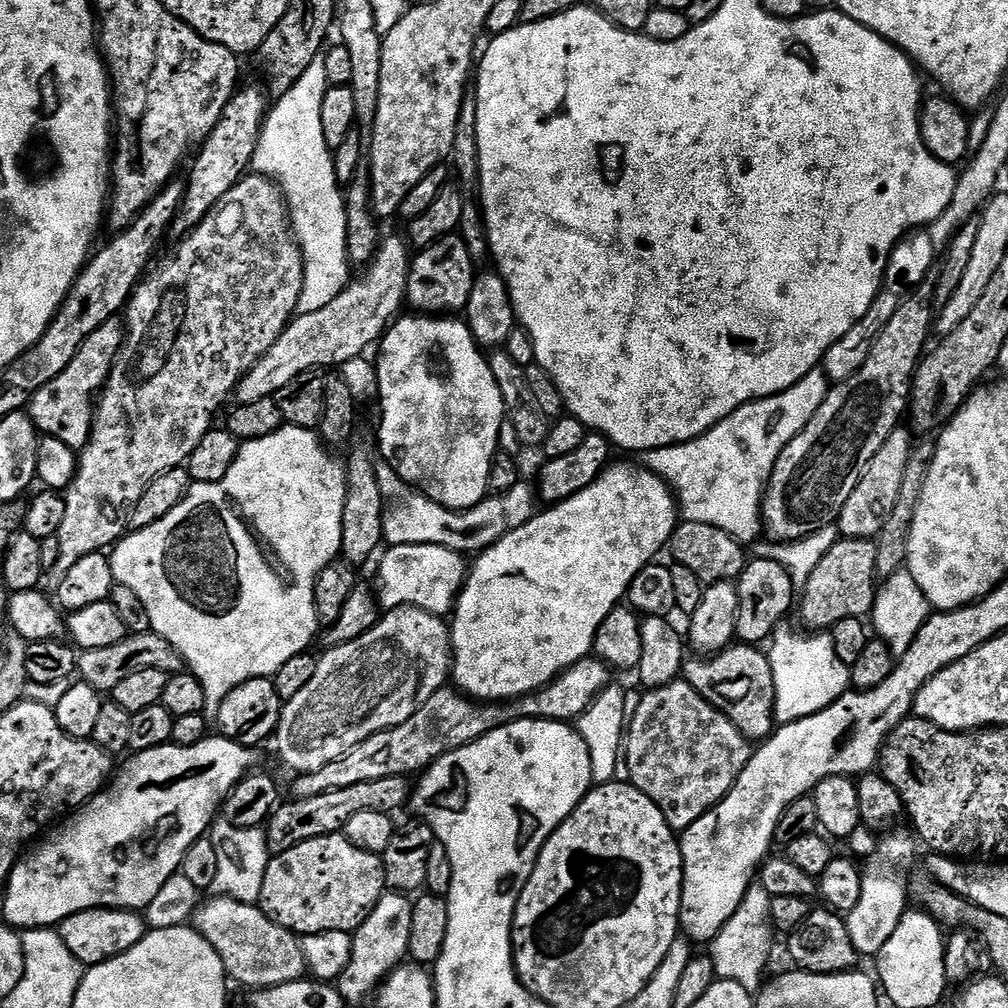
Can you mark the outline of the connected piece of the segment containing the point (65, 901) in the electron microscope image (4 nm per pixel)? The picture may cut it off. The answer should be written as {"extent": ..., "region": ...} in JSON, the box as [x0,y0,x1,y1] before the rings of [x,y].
{"extent":[3,734,257,930],"region":[[[212,734],[194,746],[169,742],[154,750],[129,755],[107,787],[63,821],[64,828],[53,827],[17,860],[8,876],[3,923],[17,930],[52,928],[70,918],[70,914],[91,908],[147,909],[158,890],[180,872],[186,850],[211,829],[225,798],[257,767],[256,754],[256,748]]]}

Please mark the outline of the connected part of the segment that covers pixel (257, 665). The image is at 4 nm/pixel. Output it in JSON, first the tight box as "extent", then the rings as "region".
{"extent":[110,424,348,717],"region":[[[293,424],[279,428],[274,434],[266,434],[266,438],[254,438],[241,443],[240,452],[234,458],[230,470],[226,470],[226,478],[222,482],[209,484],[193,483],[188,493],[158,522],[145,528],[129,531],[127,535],[116,541],[110,552],[112,573],[117,584],[130,586],[138,598],[142,598],[142,606],[146,606],[146,614],[150,614],[150,626],[174,650],[180,653],[187,671],[202,682],[202,690],[206,690],[206,706],[203,715],[215,717],[221,702],[242,682],[263,680],[275,677],[286,662],[295,656],[303,656],[309,651],[312,639],[318,636],[318,621],[314,606],[314,590],[316,579],[321,570],[328,567],[341,555],[342,546],[342,510],[346,506],[346,486],[348,485],[348,470],[343,459],[340,460],[326,447],[320,436],[311,428],[299,428]]]}

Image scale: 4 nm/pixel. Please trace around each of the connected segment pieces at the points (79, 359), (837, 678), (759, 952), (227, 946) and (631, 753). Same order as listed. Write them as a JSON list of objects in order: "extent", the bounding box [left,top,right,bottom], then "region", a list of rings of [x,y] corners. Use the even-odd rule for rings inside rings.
[{"extent":[26,319,125,449],"region":[[[119,319],[107,320],[82,346],[78,346],[78,354],[74,354],[74,362],[54,378],[54,382],[46,382],[38,394],[29,402],[26,409],[28,417],[34,422],[37,432],[58,438],[58,442],[66,442],[66,446],[74,449],[85,448],[92,433],[92,413],[94,397],[103,389],[112,372],[120,347],[124,344],[125,325]]]},{"extent":[766,630,849,720],"region":[[[820,630],[815,634],[807,631],[792,632],[789,636],[776,634],[771,637],[772,649],[766,655],[770,662],[770,670],[774,676],[774,717],[780,718],[788,707],[788,720],[806,718],[809,710],[821,712],[826,710],[845,692],[849,691],[849,665],[838,658],[834,650],[834,642],[827,631]],[[808,635],[808,636],[807,636]],[[788,656],[804,656],[804,660],[788,660]],[[805,704],[805,708],[796,708]]]},{"extent":[709,882,776,995],"region":[[[759,882],[747,888],[742,904],[734,916],[726,922],[709,947],[709,955],[714,962],[717,979],[738,982],[748,993],[757,995],[764,984],[764,970],[772,954],[772,944],[776,938],[770,920],[772,897]]]},{"extent":[194,896,308,990],"region":[[[212,896],[197,908],[194,927],[218,950],[229,981],[237,980],[244,988],[259,990],[305,979],[308,963],[302,954],[301,937],[278,926],[255,904],[238,902],[229,896]]]},{"extent":[622,678,754,834],"region":[[[677,678],[661,688],[647,689],[643,694],[645,696],[637,704],[635,701],[634,711],[626,724],[626,743],[622,756],[626,761],[626,772],[628,768],[627,779],[638,790],[642,790],[642,794],[646,794],[646,798],[650,798],[658,810],[662,810],[673,832],[680,834],[698,822],[702,814],[709,812],[732,789],[738,774],[742,774],[747,766],[754,748],[738,730],[738,726],[726,718],[726,714],[706,702],[706,698],[702,698],[702,694],[698,694],[698,690],[694,690],[694,686],[690,686],[683,678]]]}]

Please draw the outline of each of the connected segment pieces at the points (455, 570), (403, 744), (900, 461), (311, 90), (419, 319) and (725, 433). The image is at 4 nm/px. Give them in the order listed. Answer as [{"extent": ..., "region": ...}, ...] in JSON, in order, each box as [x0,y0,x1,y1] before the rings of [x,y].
[{"extent":[374,544,469,617],"region":[[[394,544],[387,550],[379,557],[380,569],[374,583],[379,607],[421,608],[435,616],[447,617],[456,607],[456,598],[468,579],[469,561],[459,552],[433,544]]]},{"extent":[291,658,610,800],"region":[[[599,658],[580,660],[574,666],[567,668],[561,676],[551,680],[539,692],[531,692],[528,696],[522,696],[520,699],[511,702],[477,702],[465,696],[463,692],[455,687],[442,687],[413,716],[406,718],[406,722],[402,722],[402,726],[394,726],[390,730],[366,738],[366,742],[354,746],[354,750],[350,750],[350,754],[342,754],[342,758],[334,758],[334,762],[322,766],[322,770],[297,775],[295,777],[296,781],[292,784],[291,795],[297,800],[314,798],[314,794],[326,794],[330,790],[342,790],[342,786],[355,786],[358,782],[374,782],[374,778],[411,777],[412,772],[416,772],[415,774],[423,773],[424,769],[431,766],[433,762],[438,758],[442,758],[448,752],[458,750],[462,746],[482,738],[490,730],[501,728],[502,725],[510,724],[514,720],[579,721],[580,716],[591,706],[596,695],[609,687],[608,673],[610,673],[609,666]]]},{"extent":[838,426,914,540],"region":[[[898,426],[892,431],[890,438],[882,442],[878,454],[870,458],[858,486],[854,486],[850,498],[846,498],[846,506],[842,506],[838,521],[841,537],[850,540],[872,540],[882,530],[886,518],[890,518],[894,502],[898,502],[898,493],[902,491],[902,474],[906,474],[906,462],[914,447],[913,433],[905,428]]]},{"extent":[252,59,350,314],"region":[[[323,59],[310,62],[310,66],[306,66],[306,74],[302,74],[302,78],[298,78],[298,82],[294,82],[294,86],[286,90],[286,94],[279,96],[265,115],[258,150],[252,159],[252,168],[259,175],[266,176],[280,185],[284,202],[288,205],[292,235],[296,237],[304,255],[304,285],[296,307],[299,314],[314,314],[314,310],[322,310],[322,306],[334,302],[334,298],[338,298],[338,294],[342,294],[342,290],[350,283],[350,261],[346,246],[348,207],[344,205],[345,193],[342,191],[342,185],[336,181],[334,174],[333,149],[326,146],[326,138],[322,134],[322,98],[326,98],[329,87]]]},{"extent":[380,314,506,512],"region":[[[444,314],[408,315],[412,316],[401,315],[390,328],[390,337],[392,336],[392,416],[384,416],[380,420],[380,452],[384,455],[381,457],[383,463],[389,464],[409,488],[418,489],[421,496],[430,497],[444,508],[453,508],[455,512],[461,512],[482,503],[489,495],[490,466],[500,447],[499,426],[506,417],[502,390],[490,370],[488,356],[476,343],[476,339],[472,336],[471,330],[468,329],[467,323],[463,319],[449,318]]]},{"extent":[643,371,830,545],"region":[[[823,371],[806,374],[806,378],[802,378],[782,394],[743,404],[738,410],[734,410],[734,414],[722,418],[722,422],[690,442],[643,453],[643,467],[658,474],[668,484],[678,505],[679,515],[684,520],[718,526],[718,530],[726,530],[726,534],[730,534],[741,544],[755,545],[758,540],[756,535],[761,535],[762,532],[764,492],[768,488],[768,479],[772,476],[774,466],[786,445],[808,425],[814,414],[818,414],[818,406],[822,406],[829,387],[830,381]]]}]

